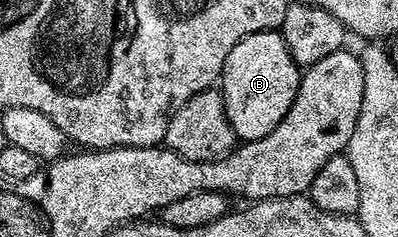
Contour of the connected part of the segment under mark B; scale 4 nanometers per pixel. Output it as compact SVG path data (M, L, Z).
M280 32L247 35L247 39L239 39L239 43L231 47L231 55L227 55L219 78L219 88L238 142L263 139L263 135L271 135L271 131L283 123L283 115L287 115L291 103L295 103L302 72L302 66L297 65L291 51L287 51Z

